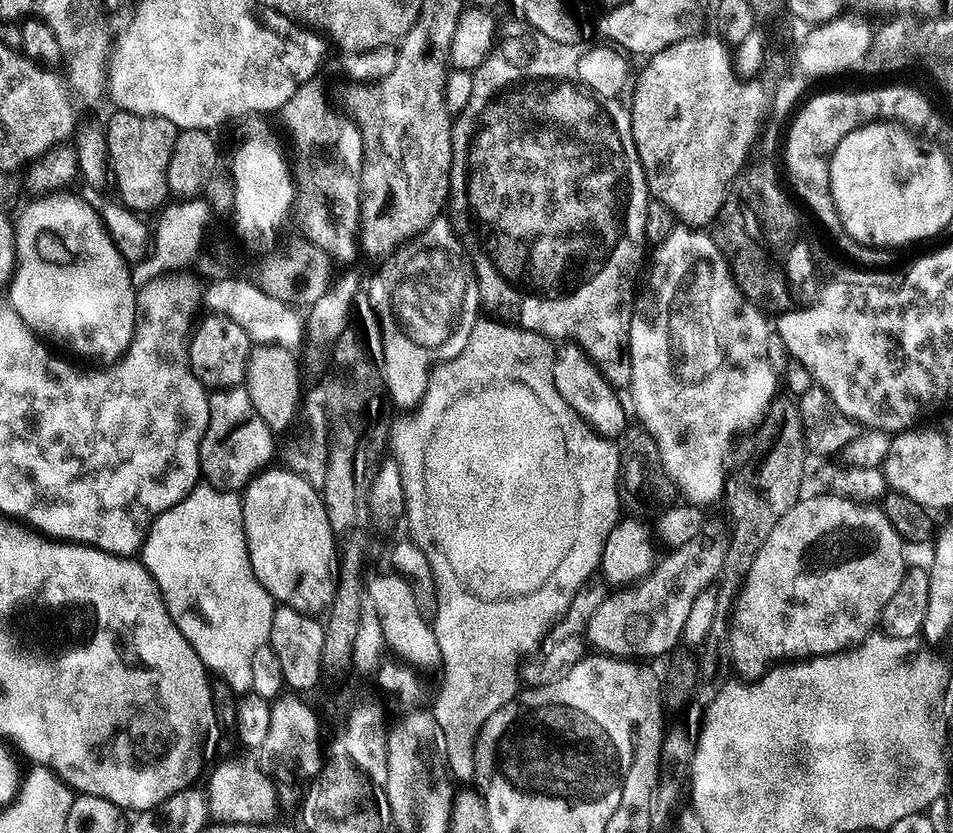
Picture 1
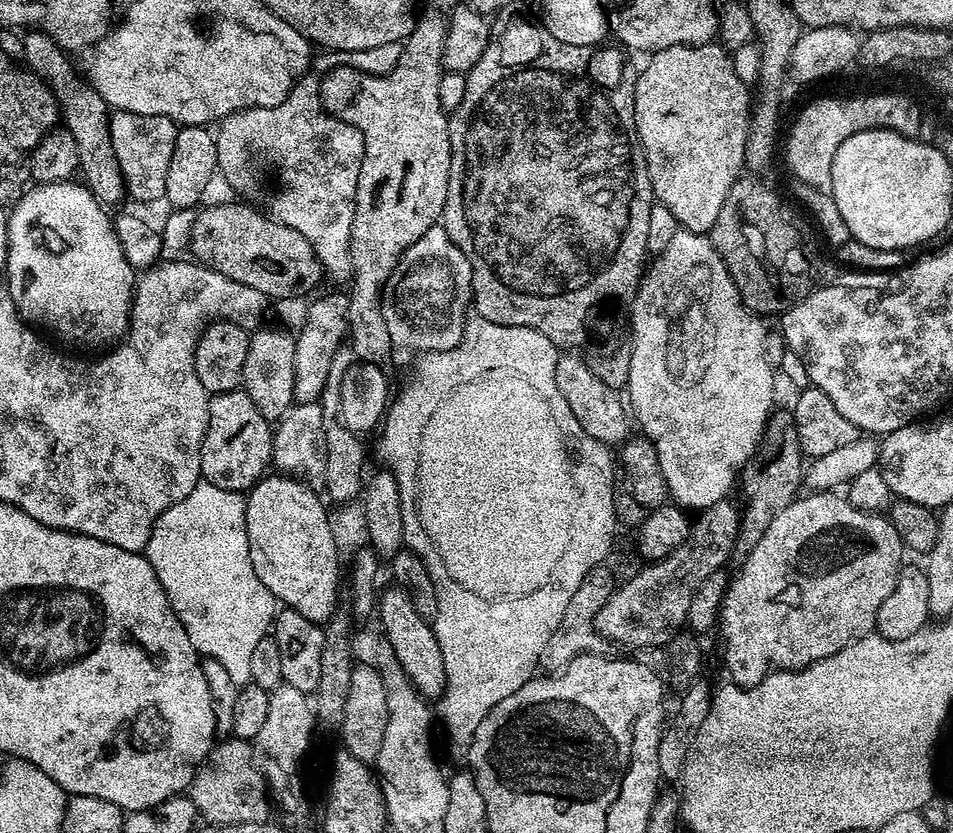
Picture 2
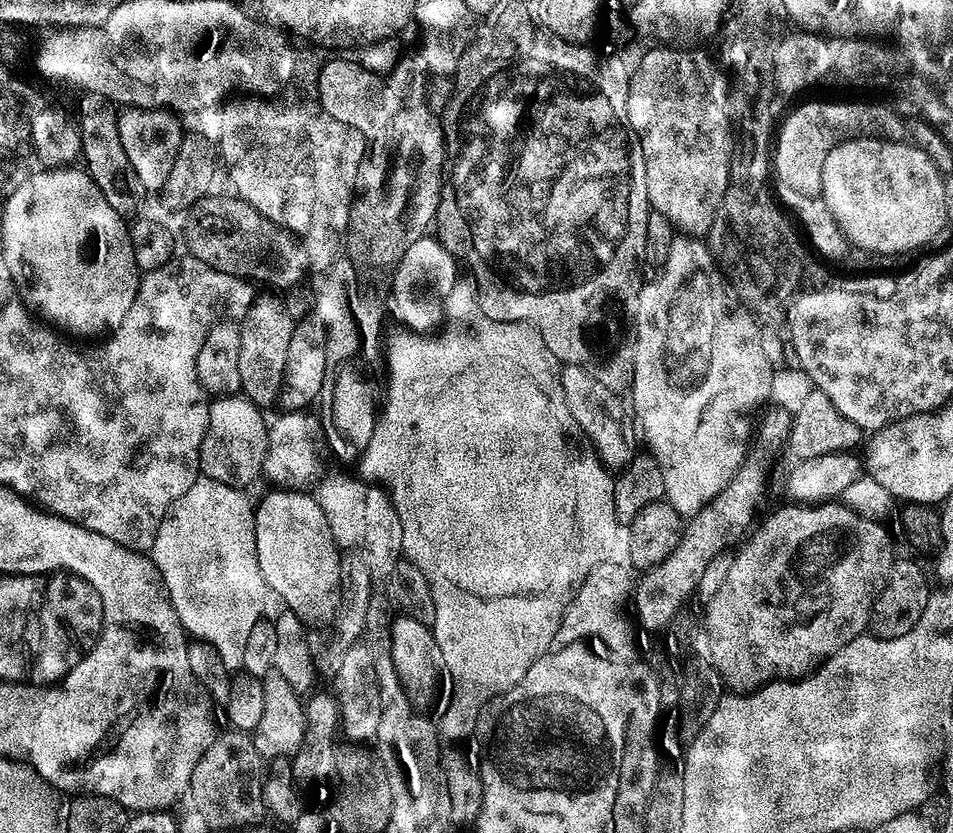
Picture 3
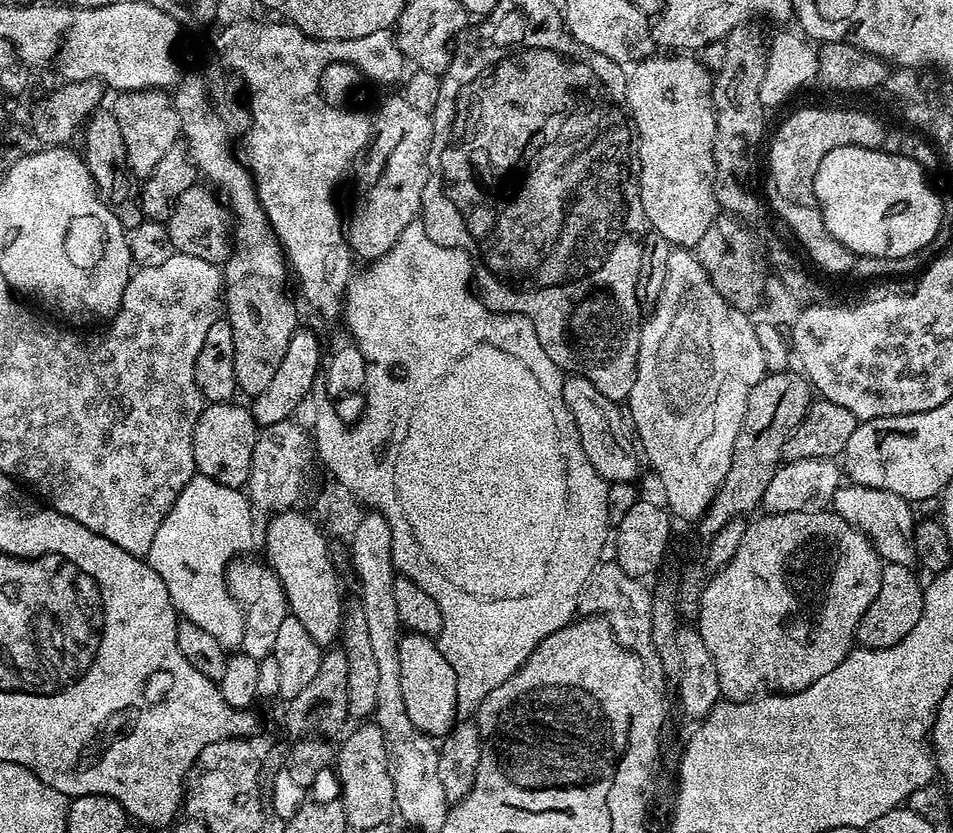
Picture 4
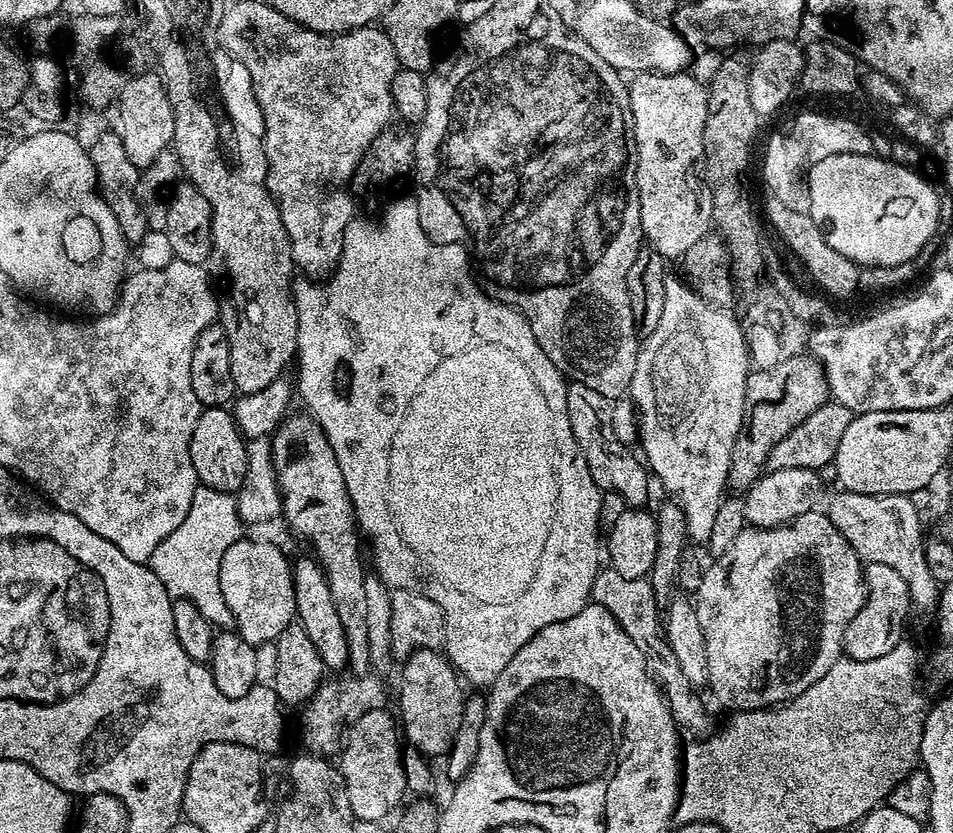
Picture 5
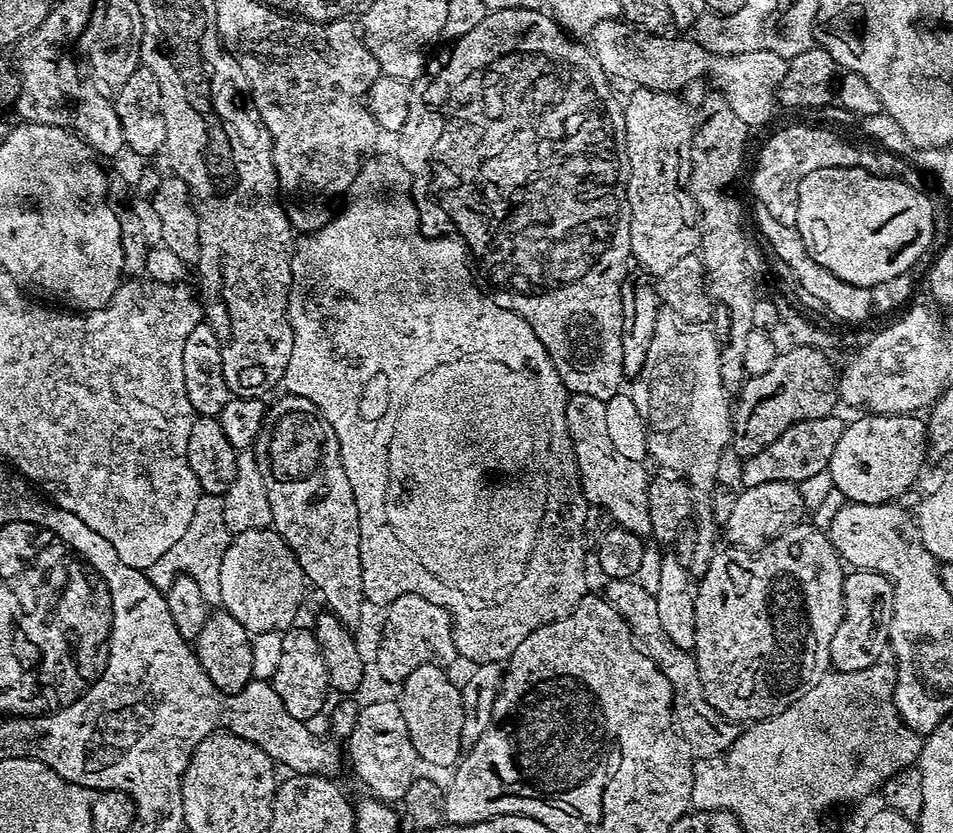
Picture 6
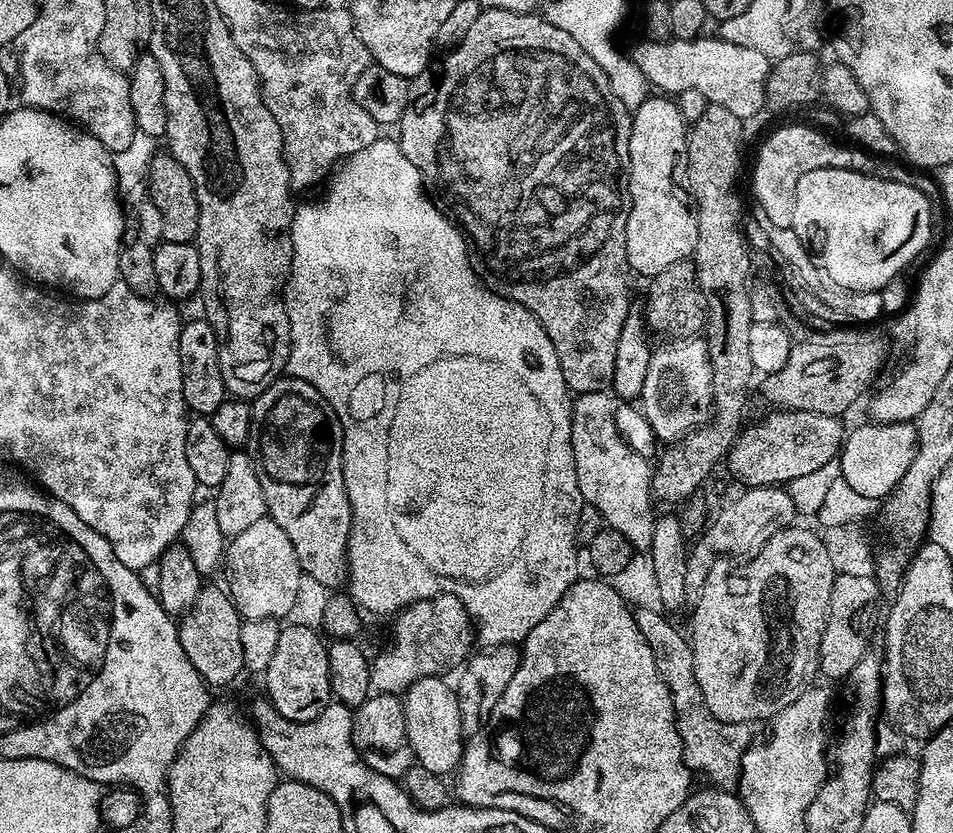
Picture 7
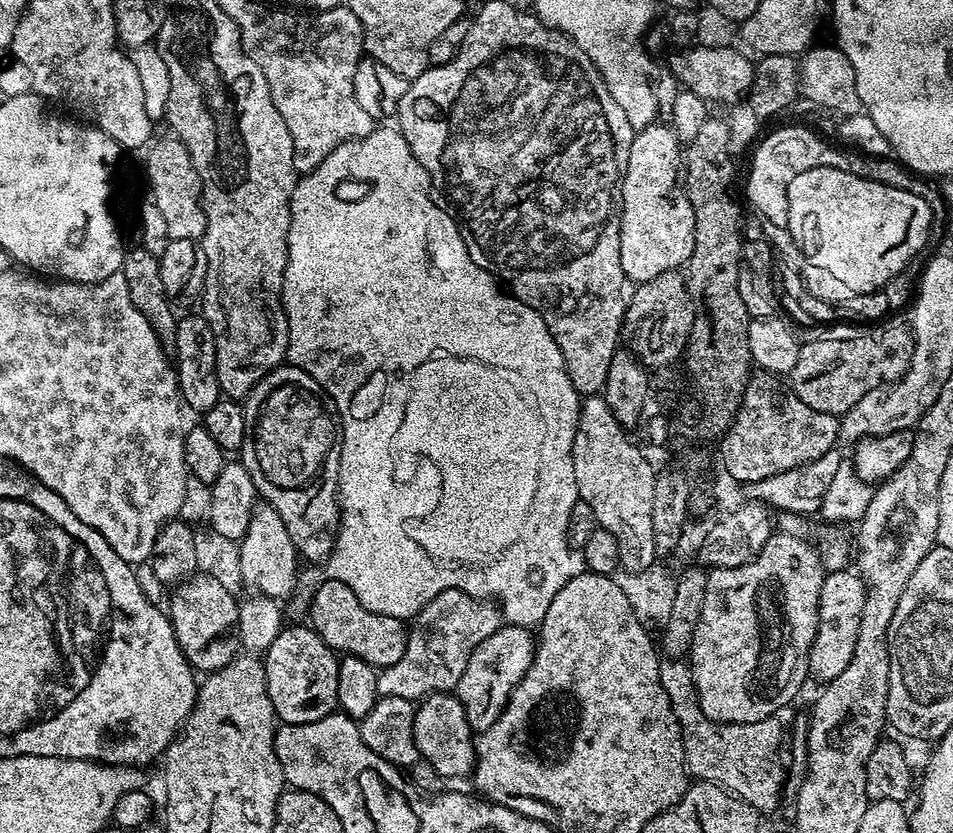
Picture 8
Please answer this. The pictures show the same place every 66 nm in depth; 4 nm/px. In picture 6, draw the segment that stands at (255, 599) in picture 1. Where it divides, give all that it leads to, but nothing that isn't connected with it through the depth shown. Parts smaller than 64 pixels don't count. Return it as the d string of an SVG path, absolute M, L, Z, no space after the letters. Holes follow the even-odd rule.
M201 495L198 506L194 506L194 518L190 518L190 527L184 531L182 538L146 570L150 582L155 588L167 590L173 578L181 574L194 578L198 590L202 590L205 601L216 602L220 599L220 571L222 554L226 554L230 533L224 517L224 502L221 497Z

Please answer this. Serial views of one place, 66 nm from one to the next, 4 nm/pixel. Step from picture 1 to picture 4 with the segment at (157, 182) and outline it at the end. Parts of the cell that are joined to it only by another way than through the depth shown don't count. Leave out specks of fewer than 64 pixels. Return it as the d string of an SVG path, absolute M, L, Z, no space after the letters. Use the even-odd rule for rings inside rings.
M147 88L141 92L121 92L110 104L110 111L118 118L122 139L126 141L126 158L133 177L146 178L158 166L166 150L174 146L182 136L180 111L167 91Z

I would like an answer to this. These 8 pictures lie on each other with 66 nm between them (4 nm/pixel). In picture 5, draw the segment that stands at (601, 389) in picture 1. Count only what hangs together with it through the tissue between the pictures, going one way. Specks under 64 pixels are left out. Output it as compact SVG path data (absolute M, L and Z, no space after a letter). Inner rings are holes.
M568 384L566 410L570 414L570 430L574 430L574 438L586 458L586 466L590 466L590 474L596 485L604 492L613 492L624 499L625 505L644 506L648 500L648 480L650 472L636 456L616 437L612 429L613 405L598 390L590 390L590 386Z

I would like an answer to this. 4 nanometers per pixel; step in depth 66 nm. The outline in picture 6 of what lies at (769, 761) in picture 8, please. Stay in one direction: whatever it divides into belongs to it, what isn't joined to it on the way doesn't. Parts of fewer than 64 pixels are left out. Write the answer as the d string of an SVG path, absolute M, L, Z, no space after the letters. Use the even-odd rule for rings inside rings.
M639 579L608 580L602 595L609 600L627 620L632 635L642 645L645 652L656 661L656 665L666 674L666 678L672 687L672 720L680 732L680 737L686 742L693 757L718 756L731 746L740 737L742 728L739 723L725 720L706 702L704 691L698 678L696 658L692 652L682 650L678 645L668 639L668 635L662 630L662 622L658 619L658 602L651 591L648 592L639 584Z

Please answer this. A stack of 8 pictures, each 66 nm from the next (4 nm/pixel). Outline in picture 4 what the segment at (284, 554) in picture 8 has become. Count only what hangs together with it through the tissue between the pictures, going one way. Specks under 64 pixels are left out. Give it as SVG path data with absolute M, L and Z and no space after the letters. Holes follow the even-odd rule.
M237 558L228 566L227 578L230 594L244 608L244 633L240 648L243 655L262 660L272 655L274 638L278 638L278 629L288 615L290 609L288 599L284 593L284 587L274 570L267 563L256 560L244 560L248 558Z

